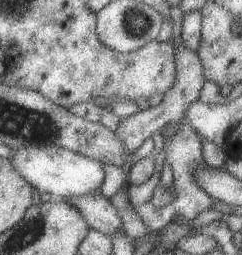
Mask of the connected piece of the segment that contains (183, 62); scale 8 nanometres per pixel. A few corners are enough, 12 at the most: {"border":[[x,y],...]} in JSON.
{"border":[[175,46],[175,78],[154,107],[114,130],[129,154],[168,123],[183,121],[206,80],[197,53]]}

